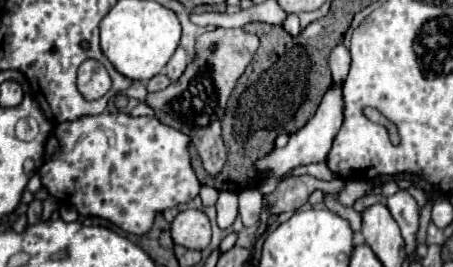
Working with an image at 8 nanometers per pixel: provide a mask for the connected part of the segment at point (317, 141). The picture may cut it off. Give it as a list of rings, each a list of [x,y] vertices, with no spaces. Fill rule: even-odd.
[[[332,85],[330,91],[326,91],[314,119],[310,119],[310,123],[306,123],[306,127],[302,127],[300,131],[296,131],[294,135],[290,135],[290,141],[284,149],[274,149],[270,155],[266,155],[264,159],[260,159],[256,163],[256,167],[266,173],[268,177],[280,177],[284,175],[288,169],[296,167],[296,165],[308,165],[308,163],[322,163],[328,157],[328,151],[332,147],[334,135],[340,131],[342,127],[342,87],[340,85]]]

